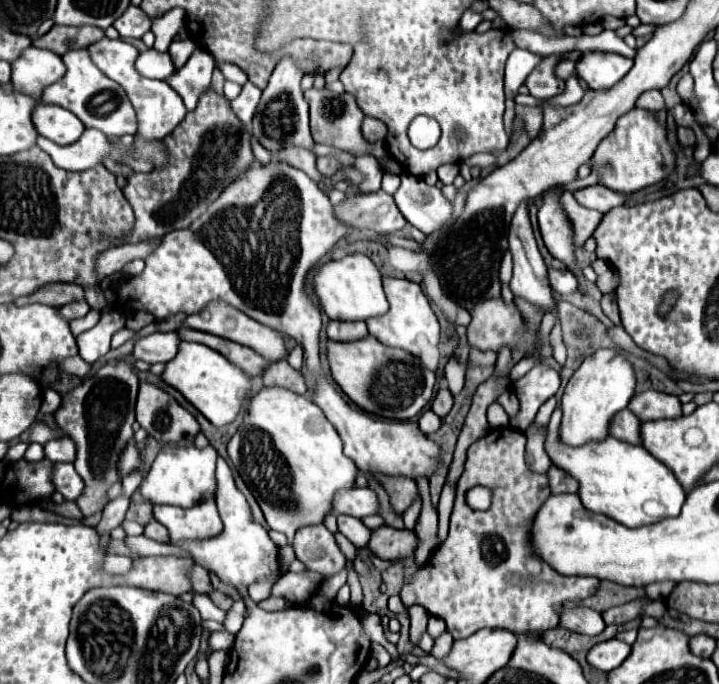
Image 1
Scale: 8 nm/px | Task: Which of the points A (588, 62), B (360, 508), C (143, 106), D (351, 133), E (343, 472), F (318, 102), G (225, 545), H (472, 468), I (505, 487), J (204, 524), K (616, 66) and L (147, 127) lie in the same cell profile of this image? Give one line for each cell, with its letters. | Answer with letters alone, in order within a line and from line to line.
A K
B
C L
D F
E
G
H I
J

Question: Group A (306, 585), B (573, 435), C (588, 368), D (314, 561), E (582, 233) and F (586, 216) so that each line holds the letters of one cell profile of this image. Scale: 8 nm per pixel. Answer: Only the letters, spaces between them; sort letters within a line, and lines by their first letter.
A
B C
D
E F

